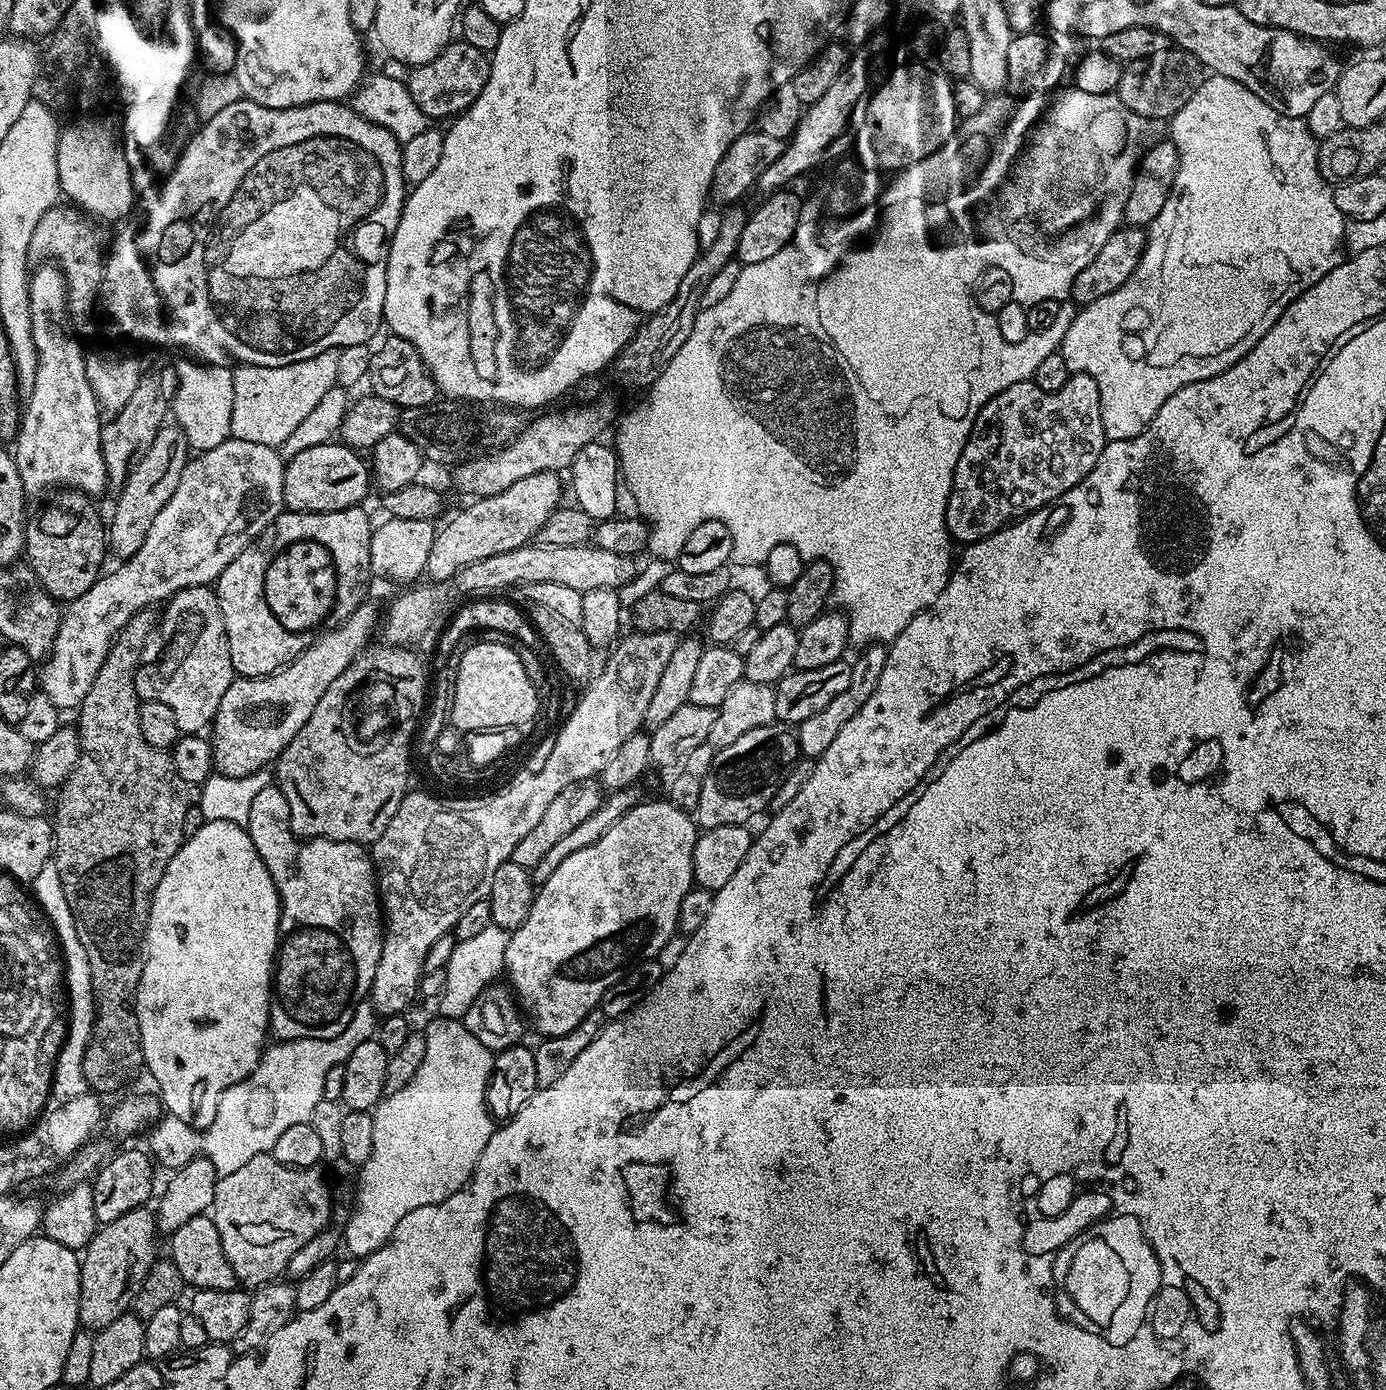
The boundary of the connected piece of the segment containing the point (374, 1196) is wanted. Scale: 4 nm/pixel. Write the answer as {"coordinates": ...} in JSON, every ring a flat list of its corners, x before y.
{"coordinates":[[435,1019,429,1022,428,1028,423,1029,426,1038,426,1058,422,1058,422,1066,418,1066,418,1074,414,1074,414,1078,410,1078,410,1082,406,1082,402,1090,384,1096,380,1103,371,1109,374,1122,374,1150,370,1150,370,1158,366,1158,366,1162,359,1165,360,1181,356,1184,356,1205,351,1205,348,1219,342,1224,342,1244,345,1249,348,1247,349,1257,363,1258,374,1254,374,1250,381,1248,390,1238,390,1234,394,1234,394,1226,398,1226,398,1222,402,1222,402,1218,406,1218,410,1210,418,1210,418,1206,430,1206,442,1202,450,1198,450,1194,464,1187,472,1179,472,1172,478,1166,478,1158,482,1158,482,1150,486,1150,486,1142,490,1142,492,1137,494,1121,488,1110,486,1093,488,1076,492,1073,493,1053,489,1052,486,1046,482,1046,482,1042,478,1042,478,1038,474,1038,474,1034,470,1034,470,1030,466,1030,466,1026,460,1020]]}

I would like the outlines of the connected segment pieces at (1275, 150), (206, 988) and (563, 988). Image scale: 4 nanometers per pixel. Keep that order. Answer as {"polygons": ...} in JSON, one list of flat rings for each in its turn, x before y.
{"polygons":[[[1212,74,1205,78,1198,88,1190,94,1190,98,1185,105,1172,115,1170,125,1172,125,1170,139,1172,145,1178,150,1178,174,1174,176,1174,186,1170,190,1170,198,1166,198,1166,206,1162,206,1162,211,1158,214,1158,218,1154,218,1154,222,1147,225,1148,241,1144,247,1142,258,1134,270,1134,274,1130,274,1130,278,1126,278,1126,282,1122,286,1118,286,1118,290,1114,290,1114,294,1106,294,1106,298,1098,298,1094,302,1083,305,1079,309,1080,313,1077,316,1073,315,1071,317,1070,330,1066,330,1066,338,1062,338,1062,342,1060,343,1059,354,1066,360,1066,365,1069,367,1070,372,1090,374,1090,378,1094,378,1094,382,1098,382,1098,394,1102,402,1102,426,1104,427,1104,435,1108,440,1135,438,1138,434,1142,434,1142,430,1146,430,1146,426,1150,426,1154,414,1158,414,1158,410,1162,410,1162,406,1166,402,1166,398,1170,398,1170,394,1178,394,1178,390,1182,390,1182,386,1190,386,1194,382,1202,382,1206,378,1221,376,1227,368,1234,366,1234,362,1241,360,1263,338,1266,330,1270,330,1270,326,1274,326,1274,322,1278,322,1278,318,1286,310,1286,306,1290,306,1290,302,1294,302,1294,298,1298,298,1306,290,1310,290,1310,286,1314,286,1319,280,1326,278,1326,274,1330,274,1330,270,1337,268,1346,259,1344,249,1346,217,1342,214,1342,210,1338,210,1338,202,1334,202,1333,185,1331,183,1328,185,1329,181,1320,172,1318,140,1313,136,1307,123,1301,117,1287,116,1278,110,1274,110,1266,102,1262,102,1262,98,1258,98,1258,94,1246,90,1246,86,1242,86,1242,82,1234,82,1234,78]],[[205,820,204,825,180,845,178,854,174,854,174,858,170,858,170,862,154,890,148,915,148,929,144,932,142,949,144,965,140,975,140,985,136,991,136,1017,144,1051,144,1068,152,1075,153,1082,160,1087,158,1095,167,1115,186,1122,191,1128,197,1130,208,1128,210,1122,214,1120,218,1102,224,1091,230,1086,242,1082,242,1078,249,1076,258,1066,260,1056,264,1052,266,1041,270,1036,268,1015,272,1005,274,957,278,951,279,934,280,899,278,890,274,886,274,878,270,878,270,870,266,870,266,862,262,862,262,858,258,858,258,850,254,850,254,842,250,842,247,827,234,822]],[[661,798,661,800,652,800,649,804,641,802,635,804,621,820,614,822,614,826,610,826,610,830,606,830,606,834,602,834,598,842,586,846,586,850,578,850,578,854,570,854,570,858,566,858,566,862,562,862,562,866,558,866,558,870,554,870,554,874,550,874,550,878,546,878,546,882,535,889,530,914,526,914,526,922,522,922,522,926,518,926,508,937,504,972,506,977,508,976,507,983,521,1009,531,1023,532,1020,536,1023,541,1037,557,1036,566,1034,566,1030,574,1030,574,1026,578,1026,578,1022,582,1022,586,1014,597,1011,602,994,606,994,606,990,614,986,614,982,618,982,618,978,622,978,634,962,659,957,661,955,659,952,671,942,672,935,677,935,676,923,678,922,678,910,682,907,682,898,686,898,688,891,694,887,692,855,697,835,698,825,695,819,678,806,674,806,671,800]]]}

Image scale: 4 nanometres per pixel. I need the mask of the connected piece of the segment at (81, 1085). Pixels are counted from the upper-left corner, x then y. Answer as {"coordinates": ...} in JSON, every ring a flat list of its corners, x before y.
{"coordinates":[[50,862,38,870,38,878,30,882,30,892,40,906,44,917,51,924,56,939,60,941,60,950,64,961,64,979,66,981,66,1008,70,1015,66,1020,64,1044,56,1056,56,1069,52,1071,51,1099,56,1102,77,1098,89,1091,86,1078,82,1074,82,1058,92,1033,92,1020,96,1016,96,1001,92,999,90,982,90,962,86,962,86,950,78,942,78,930,74,926,74,914,70,914,70,902,66,902,66,893,62,890,62,878,58,878,58,866]]}

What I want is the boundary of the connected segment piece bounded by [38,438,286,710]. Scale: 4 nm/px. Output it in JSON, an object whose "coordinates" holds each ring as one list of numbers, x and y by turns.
{"coordinates":[[228,439,220,446,215,446,212,450,193,455,189,459,188,465,182,470,182,478,178,478,178,487,175,488,174,494,170,494,170,502,166,502,166,506,162,506,162,511,154,517,154,522,150,526,149,532,146,534,146,542,142,542,142,546,138,546,138,554,127,557,117,566,113,572,105,571,100,579,94,582,94,586,90,586,90,590,86,590,86,594,82,594,76,600,71,601,63,609,58,632,52,643,52,651,48,653,46,659,38,668,38,688,43,695,50,698,50,702,54,702,56,707,61,710,79,709,80,704,86,698,86,690,90,690,90,682,94,682,94,674,98,674,98,670,102,666,102,662,106,658,106,654,112,641,116,638,116,633,120,632,126,626,126,622,130,622,130,618,134,618,136,612,142,611,143,608,152,608,161,602,167,601,168,597,173,596,178,590,186,590,193,588,199,584,205,586,211,585,222,574,222,570,226,570,226,566,230,566,230,562,234,562,234,558,242,551,245,546,262,534,262,530,266,530,266,526,270,526,270,522,274,522,285,511,284,507,284,465,285,457,281,456,279,451,270,446,264,446,261,443,244,442]]}

